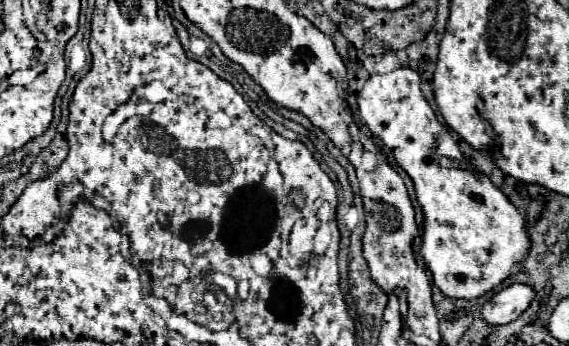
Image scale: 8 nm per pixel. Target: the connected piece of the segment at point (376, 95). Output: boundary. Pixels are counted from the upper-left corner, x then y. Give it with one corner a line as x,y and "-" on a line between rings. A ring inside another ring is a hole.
403,66
389,74
373,74
365,82
357,104
359,104
361,122
375,136
379,136
387,148
393,150
397,164
411,176
415,184
417,202
425,216
421,258
431,270
435,286
449,298
469,300
483,296
485,292
499,286
507,276
511,276
513,268
527,256
531,248
531,240
527,234
527,220
491,180
479,180
477,172
473,170
439,166
437,142
441,142
441,138
445,138
443,142
453,142
453,138
449,130
437,120
433,108
425,100
419,88
419,72
409,66

